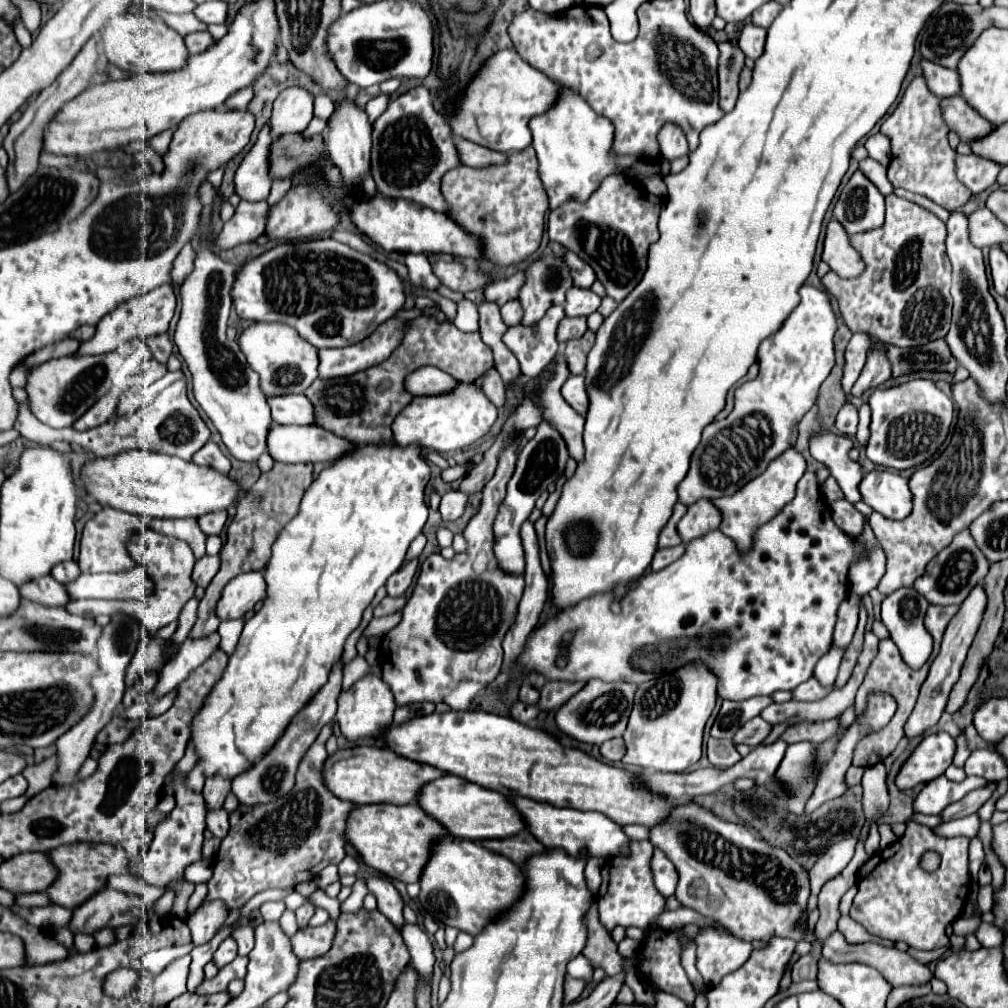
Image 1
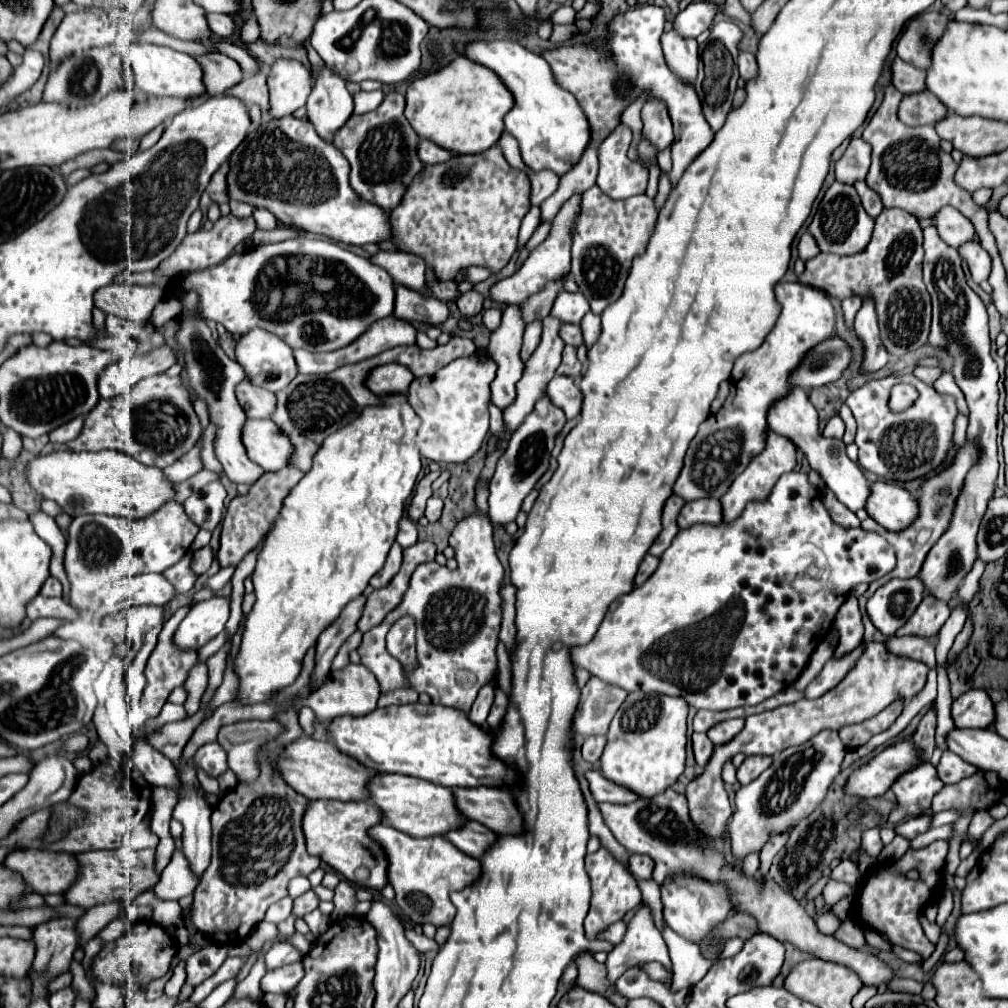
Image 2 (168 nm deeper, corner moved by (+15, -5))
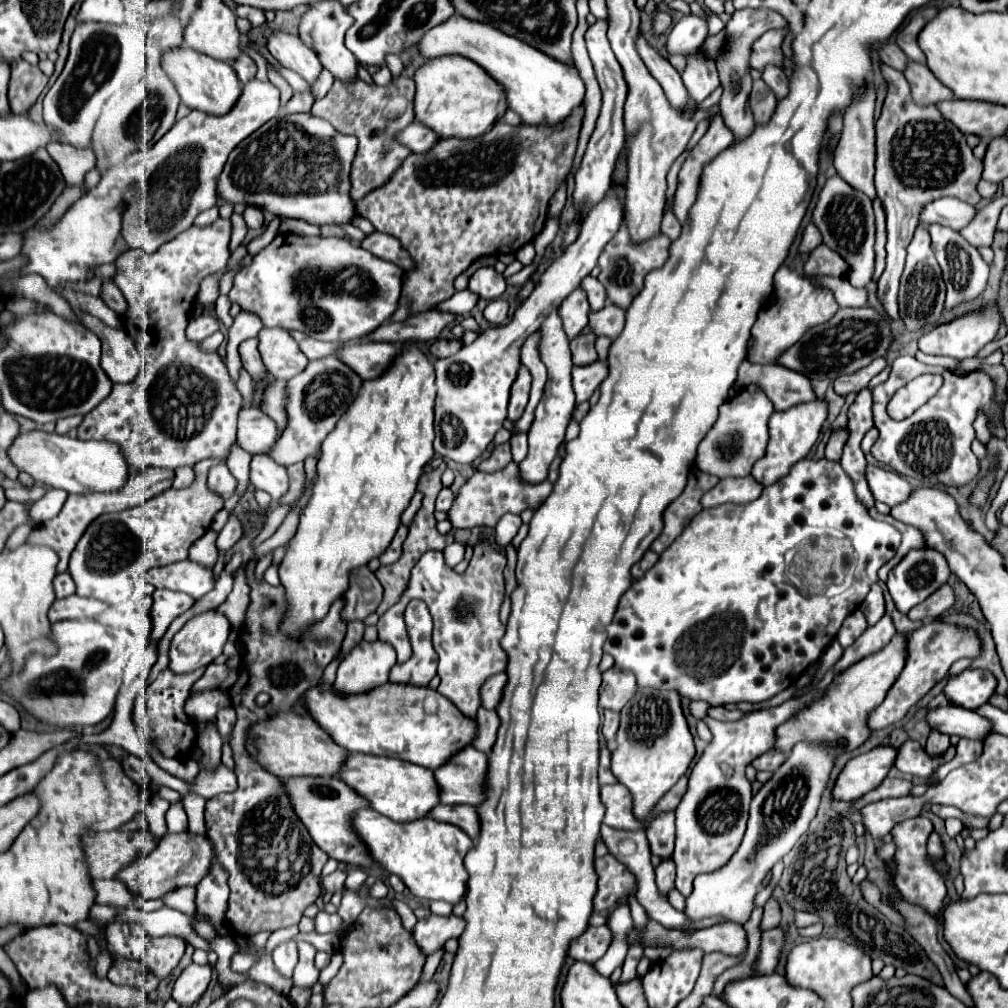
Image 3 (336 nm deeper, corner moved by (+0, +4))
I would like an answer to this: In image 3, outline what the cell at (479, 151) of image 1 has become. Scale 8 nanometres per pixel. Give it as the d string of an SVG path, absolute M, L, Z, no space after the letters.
M412 122L408 124L404 130L400 130L394 140L398 140L398 144L406 146L410 152L424 152L428 148L432 148L432 144L438 140L438 136L424 124L420 122Z

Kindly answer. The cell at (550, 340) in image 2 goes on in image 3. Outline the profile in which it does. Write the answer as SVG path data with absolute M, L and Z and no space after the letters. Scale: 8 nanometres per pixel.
M578 286L560 304L560 318L564 322L564 330L570 340L576 338L580 330L588 324L588 314L590 314L590 304L586 292L582 290L582 286Z

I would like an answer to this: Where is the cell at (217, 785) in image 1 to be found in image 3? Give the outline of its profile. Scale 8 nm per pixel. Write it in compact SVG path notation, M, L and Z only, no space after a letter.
M232 704L226 706L226 708L222 708L222 710L216 714L216 724L220 726L220 734L224 736L224 740L228 740L228 734L230 734L230 730L232 730L234 722L236 722L236 710L234 710Z

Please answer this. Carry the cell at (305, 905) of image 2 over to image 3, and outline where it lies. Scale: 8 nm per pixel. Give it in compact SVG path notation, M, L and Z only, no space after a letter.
M336 870L330 876L322 878L322 886L324 886L326 892L338 892L340 888L344 888L344 880L346 880L346 872Z

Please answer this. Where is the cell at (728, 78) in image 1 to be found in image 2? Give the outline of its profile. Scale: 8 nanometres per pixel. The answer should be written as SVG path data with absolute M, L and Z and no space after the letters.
M699 85L699 97L701 97L701 103L703 103L705 119L709 121L711 129L713 129L713 131L721 129L721 125L725 123L725 115L727 115L727 113L729 113L729 109L731 109L731 101L727 99L723 105L711 105L711 103L707 103L707 99L705 99L703 91L701 91L701 85Z

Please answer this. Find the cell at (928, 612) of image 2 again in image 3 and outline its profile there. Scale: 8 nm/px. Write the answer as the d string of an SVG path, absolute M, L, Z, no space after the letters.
M944 584L940 586L930 598L926 598L924 602L916 604L910 612L908 618L913 621L922 621L924 618L938 618L942 616L950 606L954 604L954 590Z

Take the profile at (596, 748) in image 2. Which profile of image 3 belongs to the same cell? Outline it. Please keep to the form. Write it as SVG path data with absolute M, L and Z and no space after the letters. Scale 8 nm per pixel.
M606 710L604 712L604 722L602 722L602 734L604 734L604 738L610 742L610 740L614 740L614 736L616 736L616 730L618 730L618 714L616 712L610 712L610 710Z

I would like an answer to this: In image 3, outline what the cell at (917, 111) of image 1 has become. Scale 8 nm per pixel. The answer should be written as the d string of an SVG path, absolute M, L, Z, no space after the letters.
M882 64L882 76L888 84L888 94L882 106L882 116L876 122L876 192L882 202L882 208L886 212L886 232L888 232L888 244L886 244L886 270L878 280L878 298L886 308L886 314L890 318L898 318L898 282L904 270L906 260L906 246L912 240L914 228L916 228L916 214L920 208L924 208L928 202L954 196L962 202L968 202L972 206L978 206L980 194L976 192L976 184L982 178L982 160L978 160L972 154L972 148L966 144L966 136L942 114L936 110L936 106L918 106L910 96L910 86L902 72Z

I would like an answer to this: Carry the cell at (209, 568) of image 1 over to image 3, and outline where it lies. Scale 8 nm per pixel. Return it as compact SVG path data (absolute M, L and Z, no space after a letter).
M230 514L228 522L224 524L224 528L218 534L216 546L222 550L230 550L240 538L242 538L242 522L234 514Z

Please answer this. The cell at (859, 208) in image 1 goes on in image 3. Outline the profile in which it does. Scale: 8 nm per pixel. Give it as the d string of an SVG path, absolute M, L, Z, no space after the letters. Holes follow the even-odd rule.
M840 176L826 180L824 188L818 194L818 202L812 210L812 222L822 234L822 242L838 252L848 264L848 282L854 288L864 288L872 282L874 274L874 210L872 200L864 198L858 190L852 190ZM868 232L868 238L866 238Z

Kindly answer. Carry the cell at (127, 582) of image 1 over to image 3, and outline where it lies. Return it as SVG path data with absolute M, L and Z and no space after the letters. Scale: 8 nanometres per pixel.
M180 560L176 564L168 564L164 568L150 570L146 574L146 580L154 584L156 588L168 588L178 590L184 594L190 594L192 598L202 598L206 592L210 592L216 584L212 568L206 568L192 560Z

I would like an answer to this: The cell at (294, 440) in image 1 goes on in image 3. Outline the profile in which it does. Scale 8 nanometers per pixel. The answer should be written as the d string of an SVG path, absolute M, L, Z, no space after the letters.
M258 406L242 408L238 414L236 444L250 454L264 454L276 444L276 424Z

